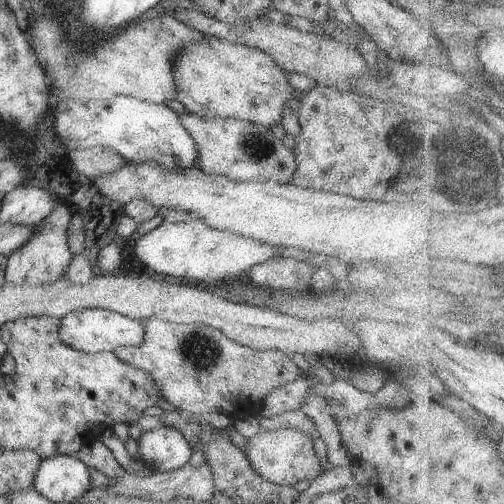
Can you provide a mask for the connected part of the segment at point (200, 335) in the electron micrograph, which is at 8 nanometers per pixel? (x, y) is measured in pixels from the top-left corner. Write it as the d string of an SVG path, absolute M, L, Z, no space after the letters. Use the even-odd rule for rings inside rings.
M152 318L142 322L142 326L145 334L139 345L118 347L113 353L123 363L139 368L145 373L148 372L159 387L159 394L164 400L174 404L177 410L188 411L192 415L225 412L234 418L239 418L259 413L263 400L271 390L305 376L305 372L298 368L289 354L274 349L259 351L239 345L220 330L208 328L208 325L176 324Z

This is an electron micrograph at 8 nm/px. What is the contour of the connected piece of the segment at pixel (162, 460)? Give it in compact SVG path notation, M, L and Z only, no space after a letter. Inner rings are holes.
M162 425L143 432L137 444L139 458L156 472L183 467L194 452L178 429Z

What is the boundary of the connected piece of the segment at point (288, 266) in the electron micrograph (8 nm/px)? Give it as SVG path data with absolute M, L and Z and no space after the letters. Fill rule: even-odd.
M274 258L250 267L247 276L256 287L311 293L310 282L313 270L306 261Z

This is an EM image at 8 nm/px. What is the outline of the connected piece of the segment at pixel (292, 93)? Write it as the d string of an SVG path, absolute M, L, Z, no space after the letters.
M204 37L182 47L171 64L175 90L178 102L181 102L188 112L202 118L232 117L249 123L272 128L281 124L283 108L292 102L300 103L302 95L290 84L288 72L281 69L265 52L216 37Z

